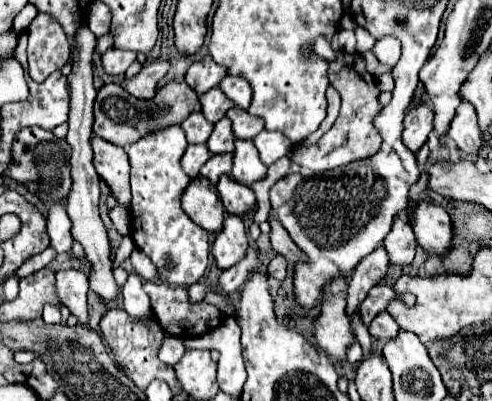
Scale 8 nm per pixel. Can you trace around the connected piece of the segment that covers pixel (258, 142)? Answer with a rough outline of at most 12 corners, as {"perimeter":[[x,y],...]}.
{"perimeter":[[261,131],[253,139],[261,161],[273,165],[293,151],[281,131]]}

